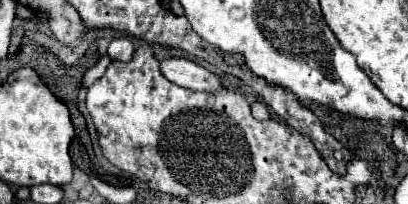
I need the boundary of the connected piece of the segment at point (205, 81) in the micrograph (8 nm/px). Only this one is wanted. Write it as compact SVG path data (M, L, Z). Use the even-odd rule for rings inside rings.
M170 57L170 59L162 59L160 61L160 71L162 75L180 85L180 87L188 87L192 91L218 91L222 87L220 79L210 73L208 69L196 65L194 61L186 59L186 57Z

